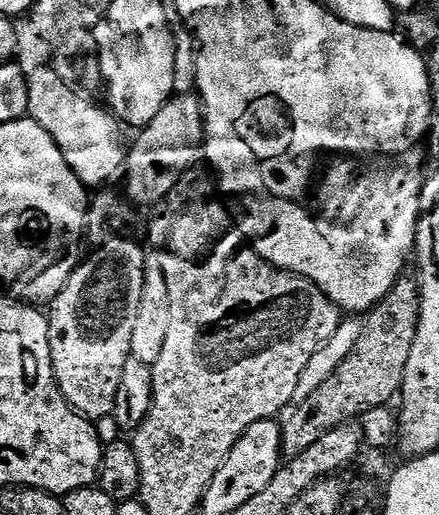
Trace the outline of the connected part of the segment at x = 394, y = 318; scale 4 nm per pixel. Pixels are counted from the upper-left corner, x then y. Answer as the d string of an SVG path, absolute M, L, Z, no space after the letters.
M398 279L394 289L376 307L370 309L352 354L340 362L334 375L320 382L320 386L316 386L308 398L297 401L293 411L281 421L283 457L293 458L304 454L304 450L308 450L308 446L316 446L324 434L341 424L357 421L368 410L387 407L391 403L390 399L393 396L395 399L401 393L404 366L408 366L412 342L416 342L421 300L418 280L406 279Z

